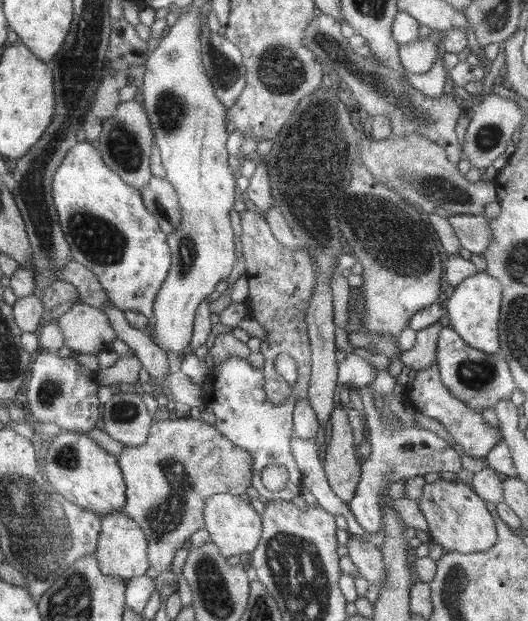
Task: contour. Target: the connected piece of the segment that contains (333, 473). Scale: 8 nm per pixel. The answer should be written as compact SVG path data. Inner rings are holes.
M338 400L330 419L331 441L322 451L322 464L334 494L347 504L355 495L361 477L361 462L354 455L354 437L348 414Z

